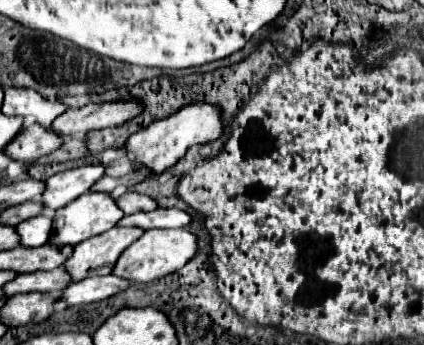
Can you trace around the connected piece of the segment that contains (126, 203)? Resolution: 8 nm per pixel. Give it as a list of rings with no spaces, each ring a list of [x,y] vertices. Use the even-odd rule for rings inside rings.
[[[125,192],[123,196],[117,198],[121,210],[125,214],[135,214],[135,212],[149,212],[149,210],[155,210],[157,208],[157,202],[145,194],[139,194],[139,192]]]

